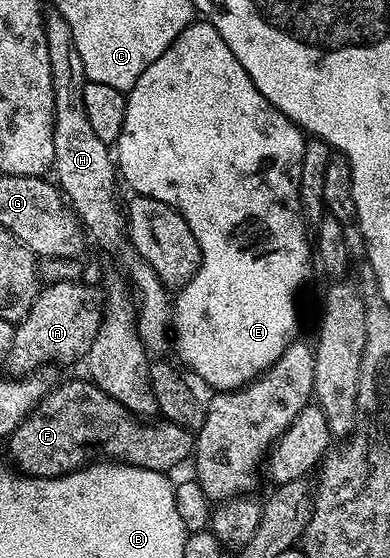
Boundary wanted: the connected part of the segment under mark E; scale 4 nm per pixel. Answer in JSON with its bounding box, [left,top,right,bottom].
[114,22,314,392]

